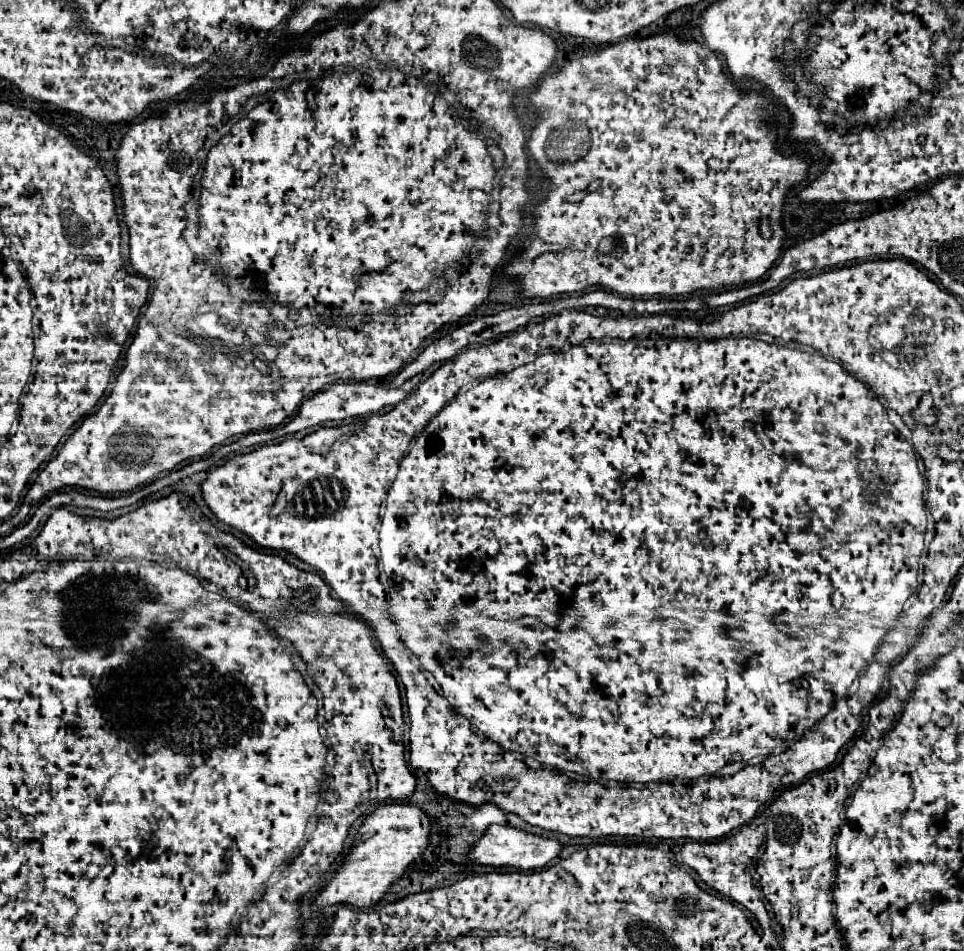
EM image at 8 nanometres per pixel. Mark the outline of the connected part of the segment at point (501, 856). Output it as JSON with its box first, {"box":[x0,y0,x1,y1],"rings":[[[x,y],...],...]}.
{"box":[472,825,564,869],"rings":[[[490,825],[488,831],[476,841],[472,849],[472,859],[482,865],[492,865],[492,867],[522,867],[522,869],[542,869],[546,867],[552,859],[556,859],[562,853],[564,845],[558,839],[548,839],[542,835],[532,835],[514,827],[504,827],[504,825]]]}

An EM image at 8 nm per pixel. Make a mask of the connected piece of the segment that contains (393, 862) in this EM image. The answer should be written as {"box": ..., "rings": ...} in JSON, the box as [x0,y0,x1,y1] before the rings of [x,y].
{"box":[316,805,430,907],"rings":[[[382,805],[370,813],[359,829],[360,839],[336,871],[330,885],[320,891],[316,905],[352,905],[372,907],[382,901],[390,885],[394,885],[406,869],[422,857],[430,845],[430,817],[416,805]]]}

